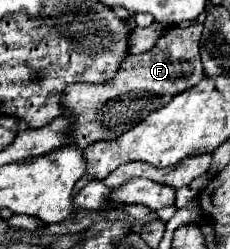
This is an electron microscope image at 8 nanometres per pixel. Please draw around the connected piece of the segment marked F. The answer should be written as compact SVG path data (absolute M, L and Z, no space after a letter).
M195 24L189 28L179 28L173 26L169 28L151 50L137 54L137 56L127 56L121 64L121 68L117 70L117 76L105 84L71 84L63 90L63 110L65 114L71 118L75 118L75 124L71 124L71 132L69 136L73 138L73 142L79 148L87 148L93 142L99 140L113 140L119 138L121 134L125 134L127 130L131 130L133 126L137 126L141 120L145 120L153 110L163 108L173 96L177 96L179 92L195 86L201 78L203 78L203 66L201 66L201 58L199 58L199 38L201 38L201 30L203 26Z

